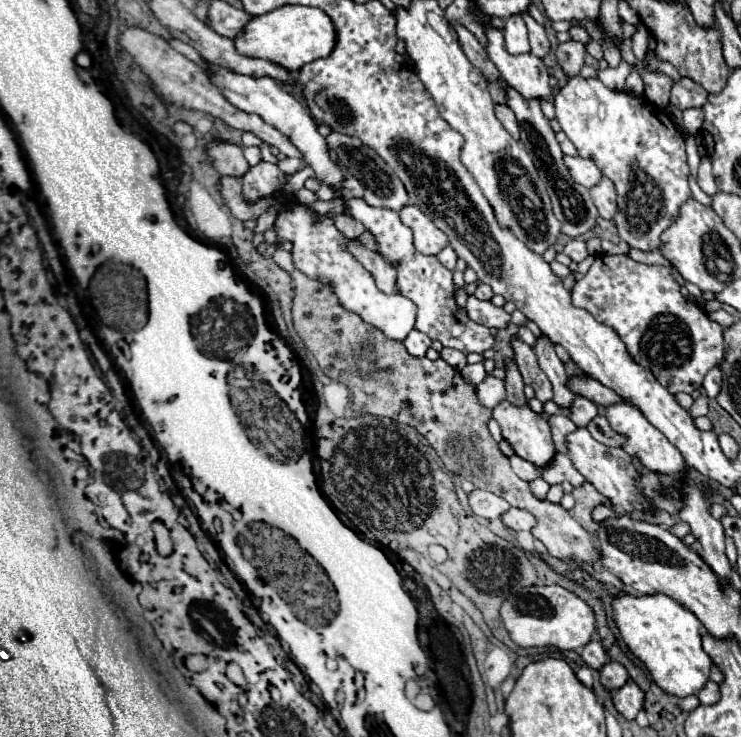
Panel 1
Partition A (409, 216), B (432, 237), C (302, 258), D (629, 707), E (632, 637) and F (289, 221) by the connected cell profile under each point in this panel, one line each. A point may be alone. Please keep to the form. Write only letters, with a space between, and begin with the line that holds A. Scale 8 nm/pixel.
A B
C F
D
E

